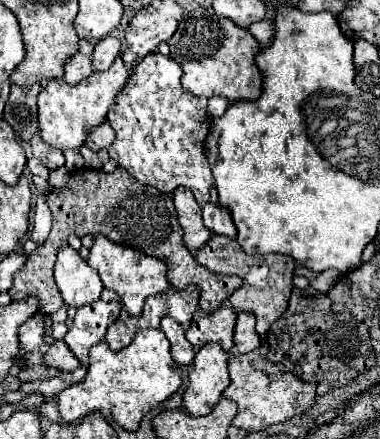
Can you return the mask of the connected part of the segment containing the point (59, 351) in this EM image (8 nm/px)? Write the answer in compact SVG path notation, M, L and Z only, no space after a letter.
M63 339L55 341L49 351L43 355L45 363L49 367L55 367L55 369L61 369L61 371L75 371L81 363L77 363L75 355L69 351L69 347L63 343Z

